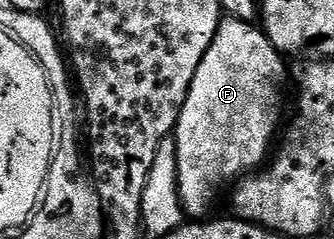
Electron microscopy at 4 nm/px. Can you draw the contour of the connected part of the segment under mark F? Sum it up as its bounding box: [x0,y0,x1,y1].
[175,18,286,217]

